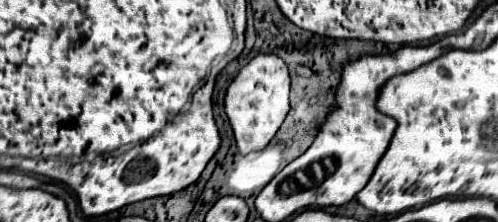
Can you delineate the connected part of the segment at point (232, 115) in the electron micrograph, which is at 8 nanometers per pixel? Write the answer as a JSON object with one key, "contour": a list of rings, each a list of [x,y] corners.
{"contour":[[[260,53],[238,71],[238,75],[226,89],[224,111],[234,131],[240,155],[260,151],[270,143],[270,139],[276,135],[276,131],[280,129],[282,121],[290,111],[288,93],[290,93],[288,65],[274,53]]]}

